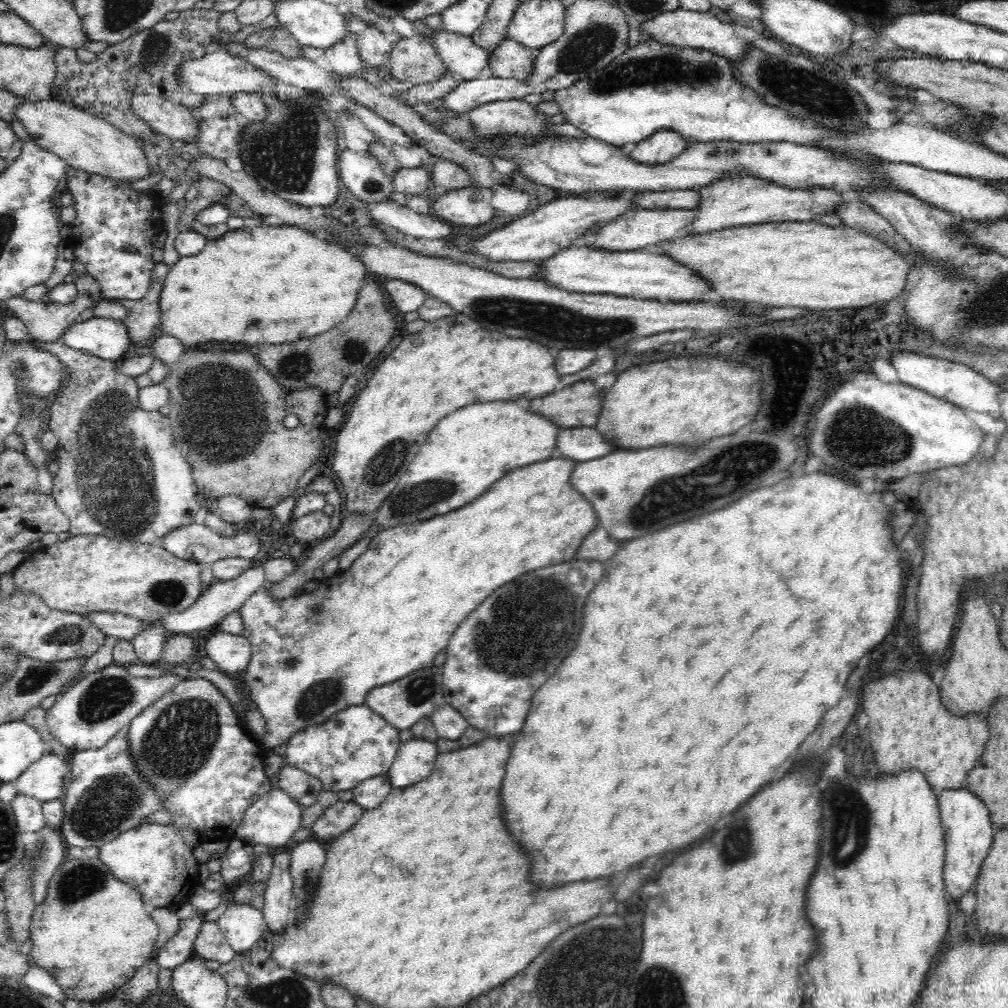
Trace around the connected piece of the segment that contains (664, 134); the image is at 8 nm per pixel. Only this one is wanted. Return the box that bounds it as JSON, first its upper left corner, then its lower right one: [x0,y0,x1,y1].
[629,130,689,164]

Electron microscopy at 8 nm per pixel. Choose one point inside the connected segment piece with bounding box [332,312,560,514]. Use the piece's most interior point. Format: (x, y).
(451, 363)

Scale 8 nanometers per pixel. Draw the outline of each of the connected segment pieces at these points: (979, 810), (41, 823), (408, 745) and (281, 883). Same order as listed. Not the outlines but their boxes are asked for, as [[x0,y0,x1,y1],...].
[[937,789,995,901],[11,792,47,838],[387,740,440,788],[261,854,293,935]]

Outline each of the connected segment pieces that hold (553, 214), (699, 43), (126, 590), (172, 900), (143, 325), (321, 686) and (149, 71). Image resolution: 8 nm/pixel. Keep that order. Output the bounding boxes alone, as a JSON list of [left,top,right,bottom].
[[472,194,640,262],[638,7,750,61],[13,534,205,624],[98,824,201,913],[118,261,168,349],[238,456,599,753],[50,9,223,150]]

